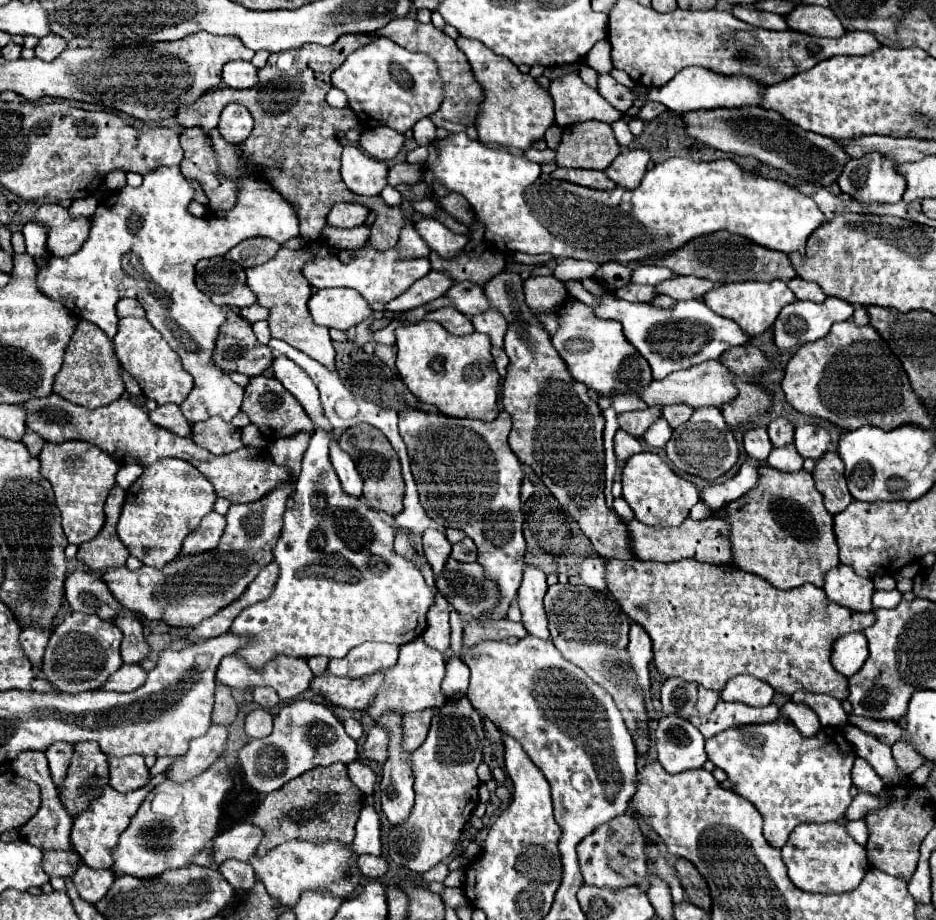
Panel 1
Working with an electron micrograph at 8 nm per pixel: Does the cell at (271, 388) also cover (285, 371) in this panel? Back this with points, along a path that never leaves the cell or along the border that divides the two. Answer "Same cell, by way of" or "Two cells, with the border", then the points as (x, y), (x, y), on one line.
Two cells, with the border (274, 377), (296, 397), (316, 427)

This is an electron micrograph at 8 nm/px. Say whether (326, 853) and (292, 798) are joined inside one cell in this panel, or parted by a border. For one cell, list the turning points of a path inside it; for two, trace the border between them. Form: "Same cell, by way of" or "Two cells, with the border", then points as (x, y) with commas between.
Two cells, with the border (255, 854), (261, 858), (265, 857), (266, 853), (275, 849), (278, 845), (291, 840), (306, 840), (317, 843), (338, 841), (342, 845), (351, 845)

